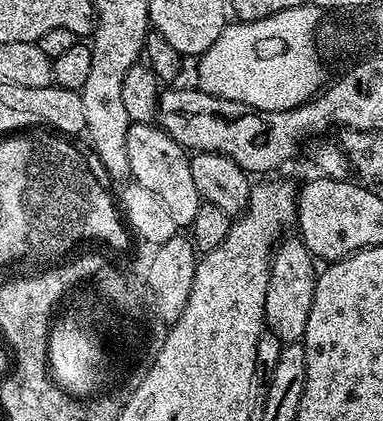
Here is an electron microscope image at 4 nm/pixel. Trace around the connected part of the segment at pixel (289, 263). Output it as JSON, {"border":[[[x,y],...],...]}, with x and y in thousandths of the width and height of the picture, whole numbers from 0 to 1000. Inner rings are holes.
{"border":[[[744,561],[713,594],[708,648],[697,663],[692,774],[728,800],[736,815],[781,812],[807,762],[817,722],[830,639],[825,618],[799,591],[781,561]],[[825,632],[825,637],[820,634]]]}

